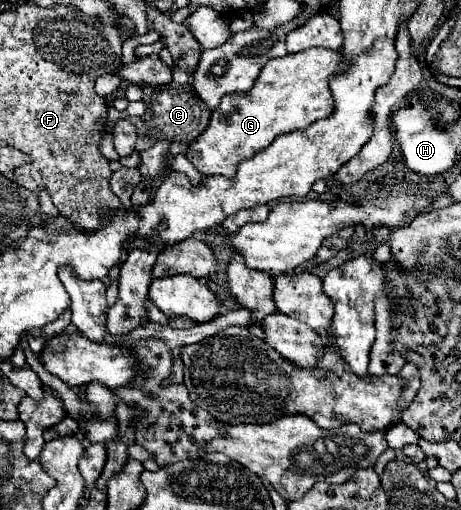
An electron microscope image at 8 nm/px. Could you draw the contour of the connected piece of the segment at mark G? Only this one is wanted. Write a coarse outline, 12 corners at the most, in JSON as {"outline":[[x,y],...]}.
{"outline":[[341,52],[269,60],[221,98],[187,160],[231,178],[277,136],[331,116]]}

